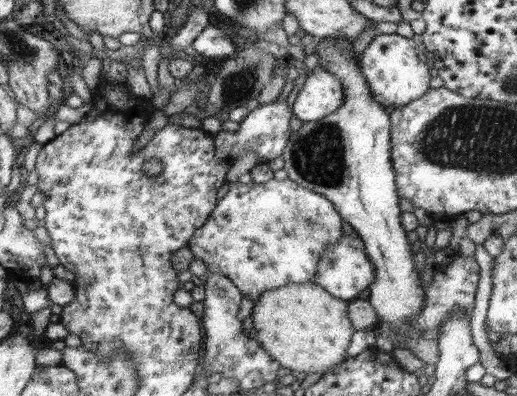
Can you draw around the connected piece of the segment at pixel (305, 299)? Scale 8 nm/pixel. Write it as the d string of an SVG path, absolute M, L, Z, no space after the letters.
M314 281L287 283L265 291L256 301L251 313L258 334L256 339L265 351L282 365L285 372L299 374L326 374L346 361L346 351L354 335L349 315L349 301L338 299Z

